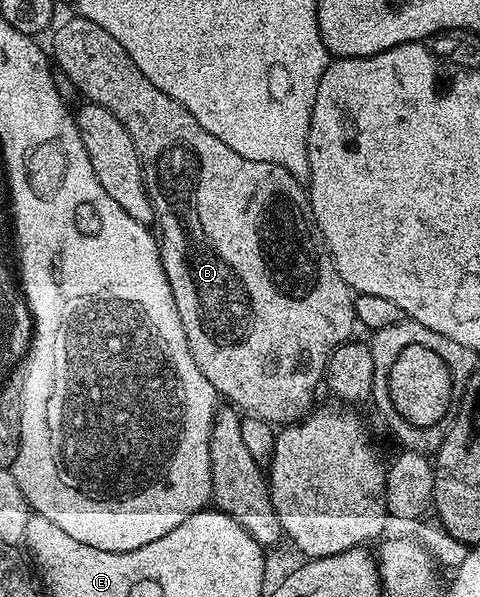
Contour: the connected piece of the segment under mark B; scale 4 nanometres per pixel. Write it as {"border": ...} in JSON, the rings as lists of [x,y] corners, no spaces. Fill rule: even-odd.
{"border":[[[73,17],[58,27],[51,32],[53,35],[50,55],[55,66],[64,70],[65,77],[84,94],[83,98],[87,102],[110,109],[110,113],[114,113],[114,117],[118,117],[118,121],[126,125],[126,133],[130,133],[134,141],[144,170],[144,181],[148,185],[154,223],[155,226],[160,226],[160,264],[164,267],[166,279],[170,281],[178,317],[182,317],[186,341],[190,345],[190,353],[198,369],[202,369],[202,377],[206,377],[206,381],[214,385],[217,396],[224,398],[225,395],[228,398],[225,400],[245,416],[253,415],[273,425],[287,425],[303,419],[313,410],[312,398],[316,395],[316,386],[325,382],[328,362],[332,360],[333,351],[343,343],[349,342],[353,338],[352,330],[357,330],[358,327],[354,313],[354,292],[346,285],[346,281],[342,281],[332,264],[332,255],[328,252],[328,246],[324,244],[324,238],[318,229],[318,221],[312,212],[312,203],[308,199],[305,184],[299,183],[293,175],[286,173],[286,169],[278,165],[266,161],[249,161],[247,157],[234,153],[230,145],[222,145],[222,141],[218,141],[214,133],[206,133],[206,129],[202,129],[202,125],[198,125],[198,121],[194,121],[194,117],[190,117],[190,113],[178,101],[174,101],[174,97],[166,97],[162,89],[150,85],[142,69],[138,69],[138,65],[130,61],[130,53],[126,53],[126,49],[122,49],[122,45],[118,45],[118,41],[114,41],[114,37],[106,33],[106,29],[98,29],[94,21]]]}

